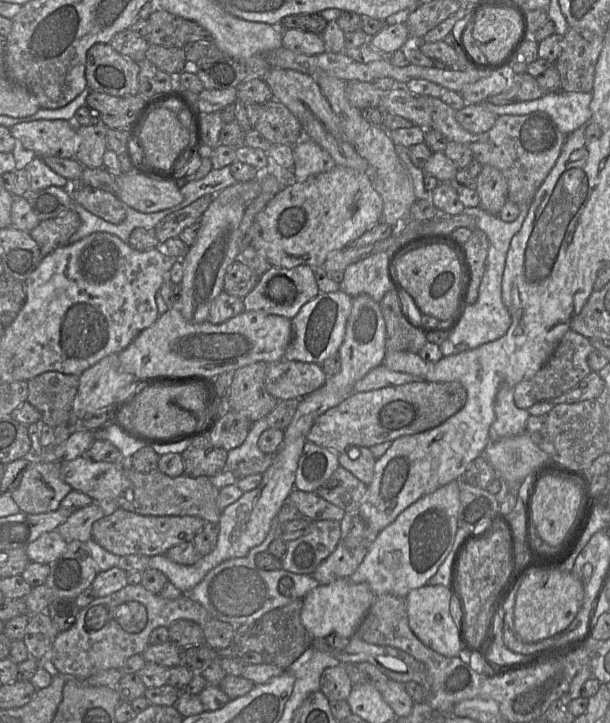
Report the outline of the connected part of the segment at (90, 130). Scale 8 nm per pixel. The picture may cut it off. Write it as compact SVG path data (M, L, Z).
M101 122L85 127L77 127L78 151L75 159L88 168L101 168L106 152L107 128Z

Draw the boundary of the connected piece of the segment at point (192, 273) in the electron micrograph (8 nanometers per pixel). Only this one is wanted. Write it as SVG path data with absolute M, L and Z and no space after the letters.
M260 179L235 184L214 195L212 202L199 220L196 240L183 259L183 278L179 311L192 322L207 321L212 301L222 292L228 267L240 253L239 225L247 206L261 193Z

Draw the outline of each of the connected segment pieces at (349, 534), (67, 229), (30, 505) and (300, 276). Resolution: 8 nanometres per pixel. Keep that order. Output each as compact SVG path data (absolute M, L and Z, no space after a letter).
M358 512L345 513L340 525L341 537L336 549L311 574L321 585L349 578L379 534Z
M71 209L59 216L41 221L30 231L30 236L37 243L42 256L46 257L57 248L68 245L68 240L80 225L79 215Z
M33 458L23 473L19 485L10 495L19 506L20 512L39 514L59 509L62 499L71 490L72 488L61 478L60 464L44 462Z
M309 265L294 268L270 266L259 278L257 285L242 299L246 311L259 311L266 314L294 318L301 308L320 293L315 269Z

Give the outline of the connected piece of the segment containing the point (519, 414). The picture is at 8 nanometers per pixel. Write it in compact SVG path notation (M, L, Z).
M501 385L495 398L494 411L495 420L489 430L490 442L525 433L530 414L528 410L516 406L514 387Z

